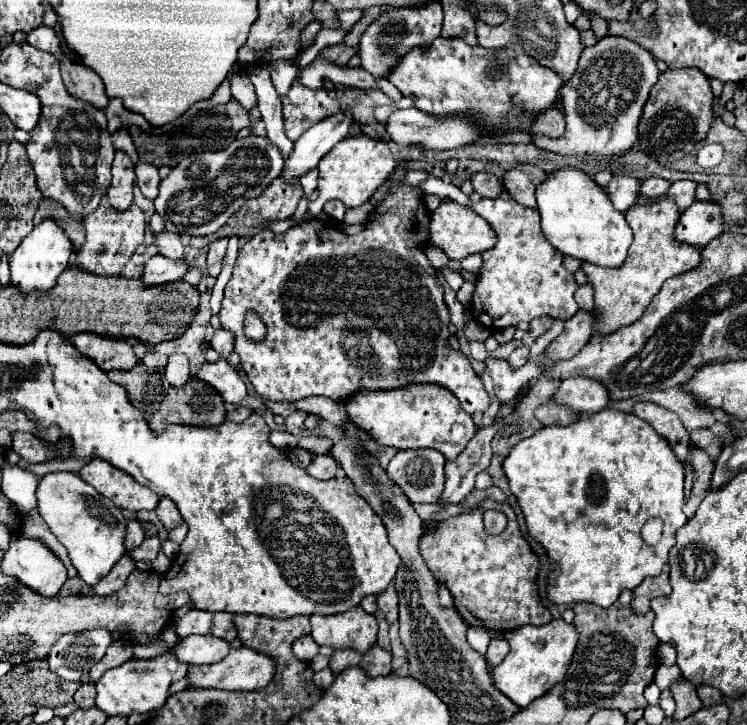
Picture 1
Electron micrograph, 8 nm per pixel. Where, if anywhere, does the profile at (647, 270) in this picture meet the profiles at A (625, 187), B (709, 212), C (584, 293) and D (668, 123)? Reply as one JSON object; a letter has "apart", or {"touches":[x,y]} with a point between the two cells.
{"A":{"touches":[629,206]},"B":{"touches":[683,242]},"C":{"touches":[593,294]},"D":"apart"}

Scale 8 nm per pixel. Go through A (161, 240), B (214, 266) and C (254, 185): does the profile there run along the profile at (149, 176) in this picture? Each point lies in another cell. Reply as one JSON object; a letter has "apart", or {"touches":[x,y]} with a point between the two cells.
{"A":"apart","B":"apart","C":{"touches":[158,189]}}

